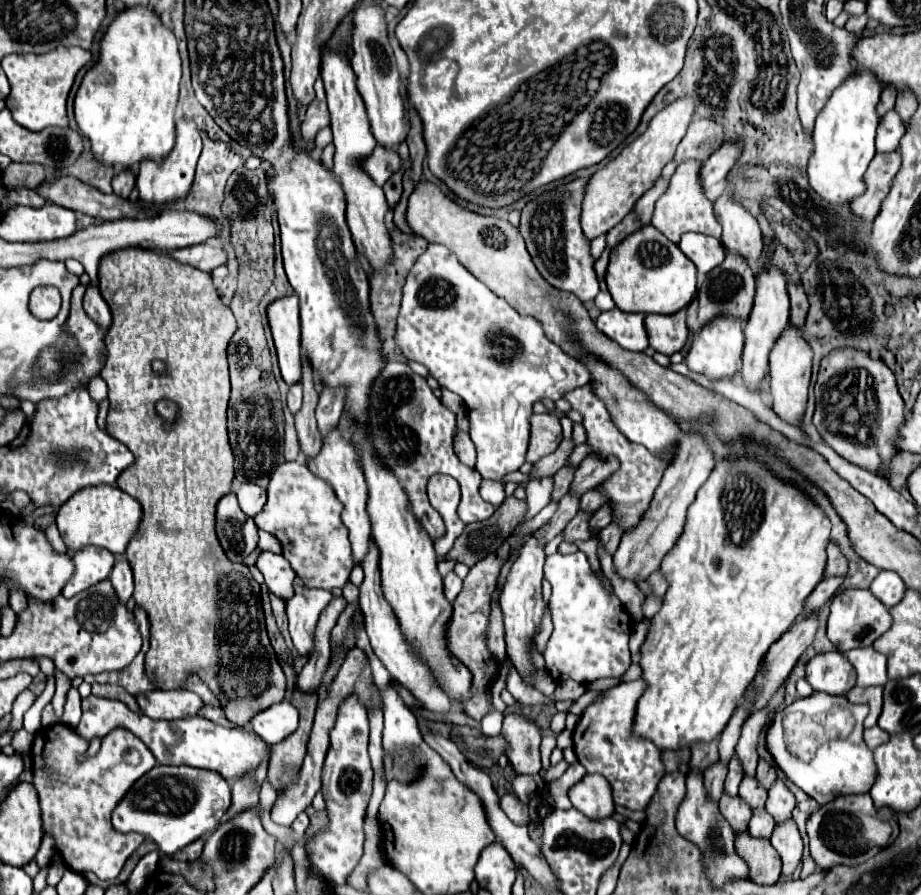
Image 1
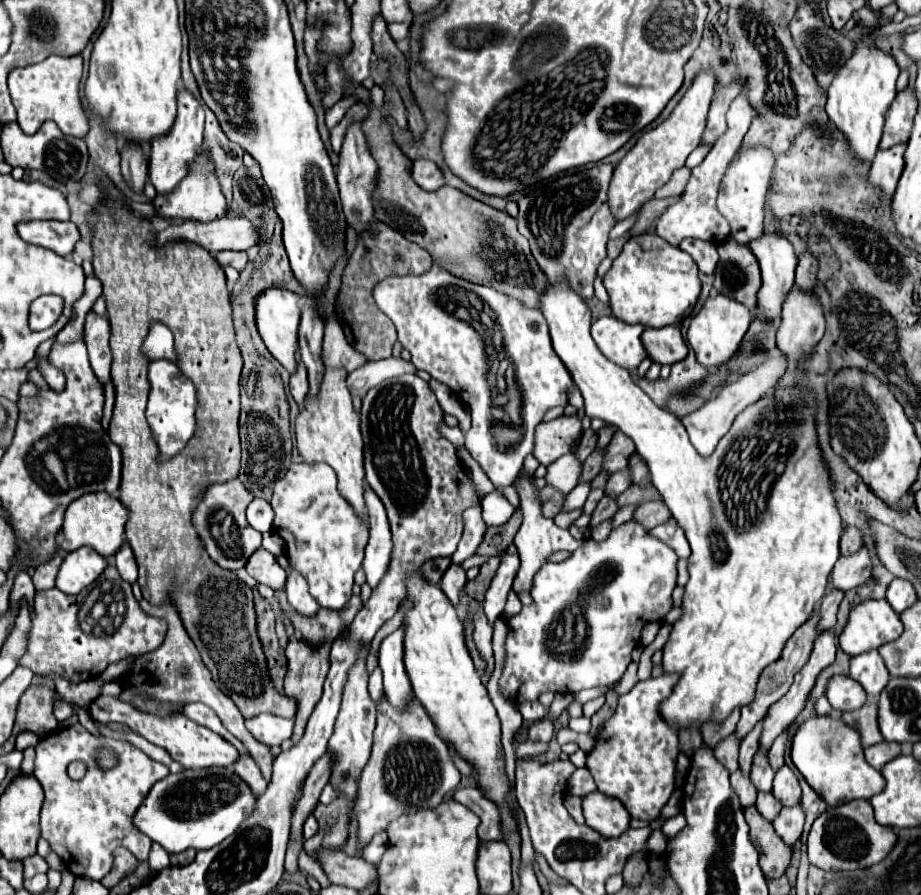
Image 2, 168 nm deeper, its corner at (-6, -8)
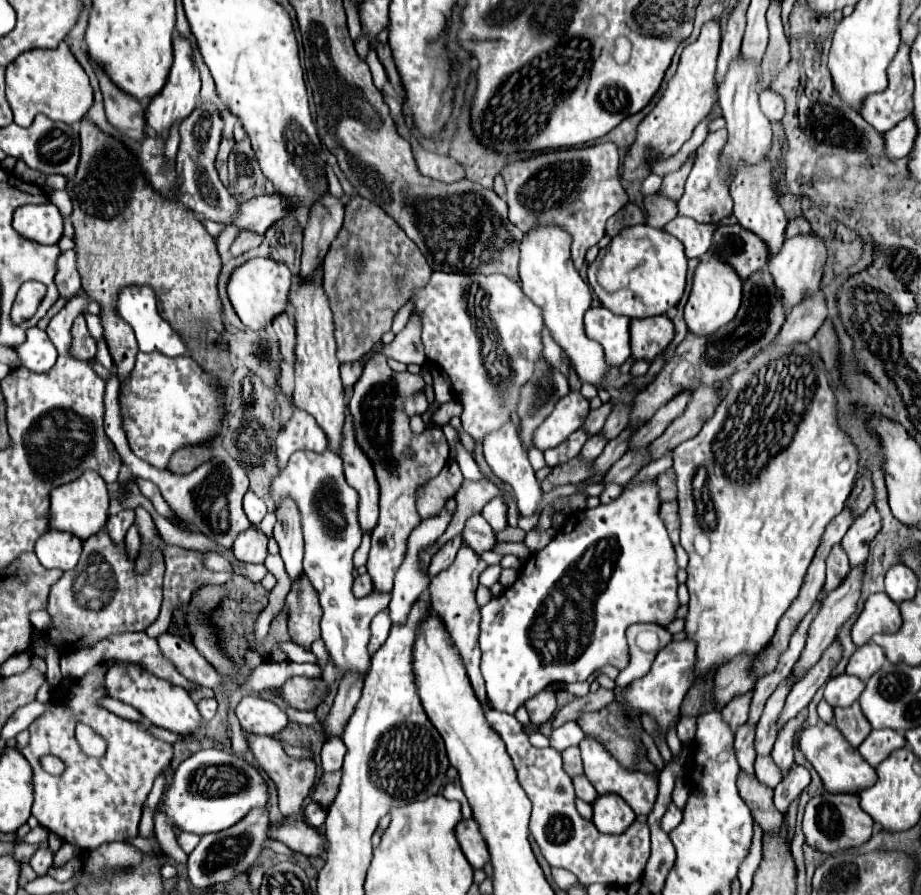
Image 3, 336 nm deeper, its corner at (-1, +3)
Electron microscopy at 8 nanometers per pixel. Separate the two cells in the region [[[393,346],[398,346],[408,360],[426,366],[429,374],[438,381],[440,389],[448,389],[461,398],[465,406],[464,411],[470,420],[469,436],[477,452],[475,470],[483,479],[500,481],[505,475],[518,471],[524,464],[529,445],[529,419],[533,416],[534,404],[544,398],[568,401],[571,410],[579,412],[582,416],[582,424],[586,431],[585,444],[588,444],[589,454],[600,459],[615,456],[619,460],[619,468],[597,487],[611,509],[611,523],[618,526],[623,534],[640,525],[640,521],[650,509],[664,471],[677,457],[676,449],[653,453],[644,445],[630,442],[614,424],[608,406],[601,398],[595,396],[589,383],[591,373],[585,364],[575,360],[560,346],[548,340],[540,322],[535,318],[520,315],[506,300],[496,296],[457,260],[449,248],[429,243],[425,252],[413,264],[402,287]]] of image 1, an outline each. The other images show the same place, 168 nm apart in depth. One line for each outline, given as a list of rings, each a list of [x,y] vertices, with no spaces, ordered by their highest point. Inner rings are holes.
[[[436,243],[428,244],[425,252],[416,259],[416,263],[413,264],[406,277],[405,284],[402,287],[400,312],[397,316],[393,346],[398,346],[398,348],[402,350],[403,356],[406,356],[408,360],[426,366],[430,371],[429,374],[438,381],[438,384],[441,386],[440,389],[448,389],[461,398],[465,406],[464,411],[467,412],[468,419],[470,420],[469,436],[477,452],[475,470],[483,476],[483,479],[491,479],[494,481],[500,481],[505,475],[515,470],[518,471],[520,466],[524,464],[529,445],[529,419],[533,416],[534,404],[544,398],[549,398],[553,401],[559,400],[566,392],[571,392],[571,390],[575,390],[575,388],[585,386],[591,379],[591,373],[583,362],[575,360],[572,355],[568,355],[560,346],[557,346],[554,342],[546,338],[540,322],[537,322],[537,320],[531,318],[531,316],[520,315],[520,313],[516,312],[506,300],[496,296],[486,284],[478,280],[476,276],[473,276],[472,273],[460,263],[460,260],[457,260],[456,255],[453,254],[449,248],[445,248],[443,245]]]
[[[590,383],[566,392],[561,396],[569,402],[571,410],[579,412],[582,416],[582,424],[586,431],[586,443],[589,454],[598,456],[600,459],[608,459],[615,456],[619,460],[619,468],[599,484],[597,490],[605,496],[605,503],[609,505],[612,514],[612,524],[618,526],[623,534],[631,532],[640,525],[650,509],[655,490],[658,489],[663,478],[664,471],[677,457],[676,449],[663,451],[663,453],[649,452],[648,448],[635,442],[630,442],[624,433],[618,430],[614,424],[608,406],[601,398],[595,396]]]

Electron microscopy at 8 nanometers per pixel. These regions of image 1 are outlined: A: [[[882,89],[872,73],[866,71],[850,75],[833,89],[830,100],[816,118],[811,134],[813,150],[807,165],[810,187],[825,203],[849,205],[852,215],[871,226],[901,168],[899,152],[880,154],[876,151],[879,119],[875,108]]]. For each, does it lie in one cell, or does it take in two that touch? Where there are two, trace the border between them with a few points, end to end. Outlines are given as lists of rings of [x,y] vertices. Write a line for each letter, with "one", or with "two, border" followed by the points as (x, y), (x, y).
A: two, border (877, 153), (871, 159), (863, 176), (865, 190), (849, 205)

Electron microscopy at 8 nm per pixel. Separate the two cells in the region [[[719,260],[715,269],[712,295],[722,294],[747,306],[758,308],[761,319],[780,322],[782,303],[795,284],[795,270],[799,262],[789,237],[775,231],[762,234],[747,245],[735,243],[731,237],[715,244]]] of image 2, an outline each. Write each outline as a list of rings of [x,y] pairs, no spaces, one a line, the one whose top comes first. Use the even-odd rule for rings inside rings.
[[[770,231],[762,234],[760,238],[748,243],[753,256],[758,259],[761,271],[761,287],[757,295],[757,308],[761,319],[780,322],[782,303],[785,300],[786,294],[795,284],[795,270],[799,262],[794,248],[789,237],[775,231],[775,234],[770,234]]]
[[[731,237],[715,246],[719,260],[712,295],[726,295],[748,309],[757,308],[757,295],[762,284],[758,259],[749,246],[735,243]]]

